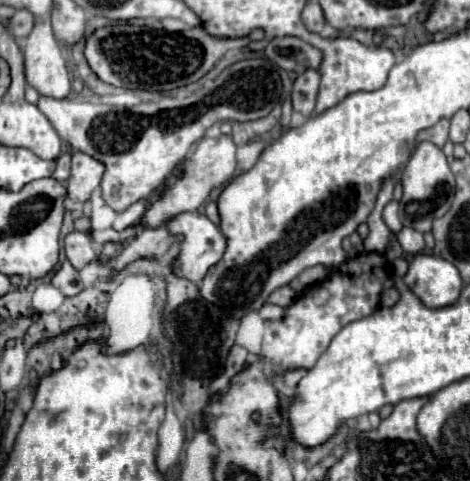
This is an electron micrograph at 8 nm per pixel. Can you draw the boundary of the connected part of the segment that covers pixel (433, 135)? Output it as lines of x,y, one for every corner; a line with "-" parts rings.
440,120
436,126
430,126
428,130
422,130
422,132
416,136
416,140
418,140
418,142
430,140
430,142
434,142
438,148
442,148
442,146
448,142
448,126
450,126
448,120

